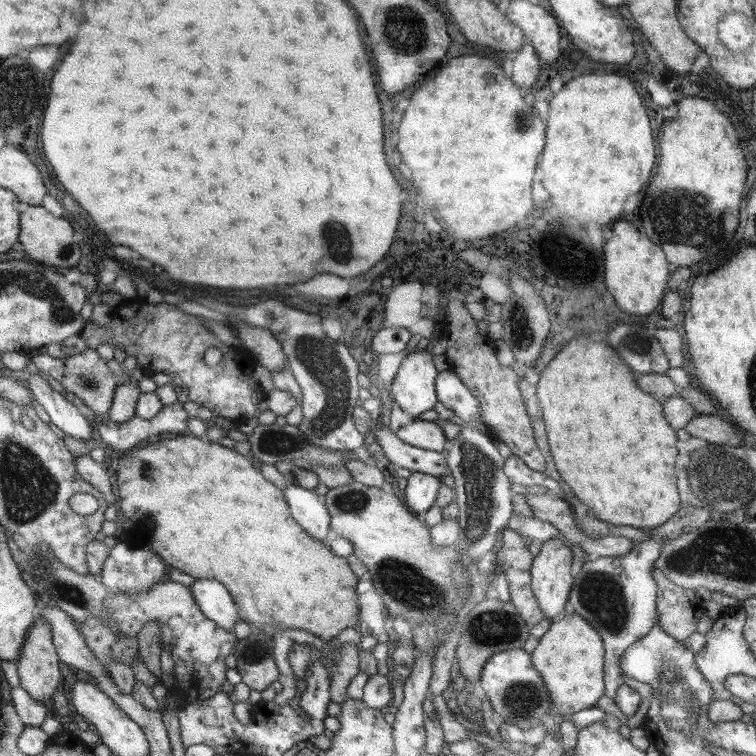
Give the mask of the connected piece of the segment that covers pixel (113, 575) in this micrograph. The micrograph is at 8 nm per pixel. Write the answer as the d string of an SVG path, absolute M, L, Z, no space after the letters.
M116 543L110 549L102 567L101 582L113 594L139 594L157 584L167 574L167 564L149 546L136 548L126 543Z

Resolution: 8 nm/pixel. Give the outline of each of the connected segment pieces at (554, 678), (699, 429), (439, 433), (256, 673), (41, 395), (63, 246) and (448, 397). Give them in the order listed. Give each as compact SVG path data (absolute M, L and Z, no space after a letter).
M578 613L565 615L560 620L553 620L548 632L541 636L538 646L531 653L531 661L534 668L544 679L544 684L548 687L548 693L552 697L552 710L569 718L574 712L584 710L594 706L602 696L604 696L604 679L606 670L604 670L604 644L603 637L588 620Z
M696 414L685 428L694 438L706 440L710 445L740 445L744 447L744 441L733 424L724 421L717 414Z
M414 419L410 424L402 426L396 432L398 438L405 443L414 446L442 453L446 444L444 430L434 421Z
M265 632L252 633L244 639L237 639L233 653L238 659L236 669L242 676L241 682L252 690L266 690L279 678L275 660L275 645Z
M32 370L28 381L28 389L33 398L42 404L42 408L49 414L52 424L58 429L73 436L76 440L90 440L92 438L93 422L89 415L72 404L62 393L54 388L46 380L41 372Z
M29 206L22 216L22 230L20 231L20 244L24 246L25 254L33 261L52 264L60 268L76 268L80 260L80 246L72 240L72 226L66 220L54 218L42 206Z
M452 370L439 372L436 377L435 390L437 399L444 406L453 410L456 416L467 421L480 421L486 428L489 428L480 416L478 398L470 392L468 386L464 386L464 382Z

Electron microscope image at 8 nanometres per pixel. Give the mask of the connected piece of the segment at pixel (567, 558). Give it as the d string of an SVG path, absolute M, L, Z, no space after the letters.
M557 539L540 544L537 550L535 564L531 567L531 588L545 618L552 620L564 610L566 602L569 602L568 594L571 594L572 586L575 586L574 576L572 576L572 552L570 546L564 546L562 541Z

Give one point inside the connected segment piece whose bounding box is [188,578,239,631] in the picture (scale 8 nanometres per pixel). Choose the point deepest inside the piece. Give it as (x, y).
(214, 600)

